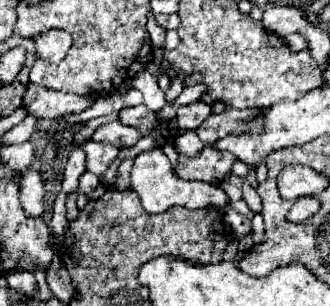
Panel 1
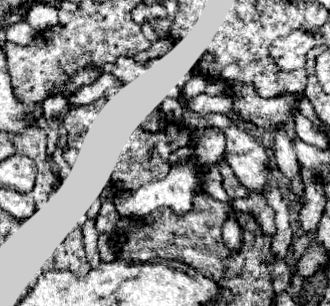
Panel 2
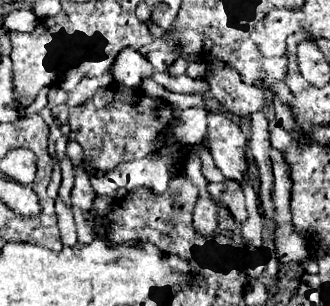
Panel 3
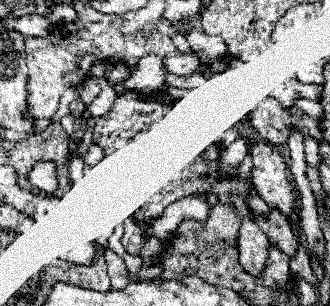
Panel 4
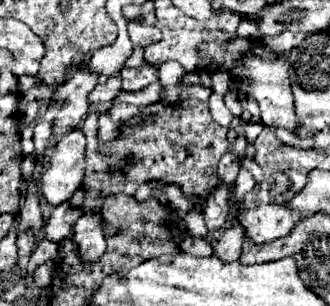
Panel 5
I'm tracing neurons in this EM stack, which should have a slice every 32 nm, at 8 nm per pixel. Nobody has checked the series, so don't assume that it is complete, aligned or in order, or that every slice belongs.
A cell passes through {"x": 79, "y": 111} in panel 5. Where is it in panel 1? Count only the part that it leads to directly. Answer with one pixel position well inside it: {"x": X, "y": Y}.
{"x": 41, "y": 103}

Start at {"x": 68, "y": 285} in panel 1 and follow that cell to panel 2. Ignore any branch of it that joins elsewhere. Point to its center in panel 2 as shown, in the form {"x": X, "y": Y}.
{"x": 281, "y": 274}

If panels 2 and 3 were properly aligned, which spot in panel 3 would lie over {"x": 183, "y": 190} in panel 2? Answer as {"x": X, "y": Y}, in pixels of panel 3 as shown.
{"x": 161, "y": 173}

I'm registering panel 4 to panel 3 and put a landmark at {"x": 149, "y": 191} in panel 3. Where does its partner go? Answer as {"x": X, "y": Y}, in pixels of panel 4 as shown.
{"x": 194, "y": 225}

